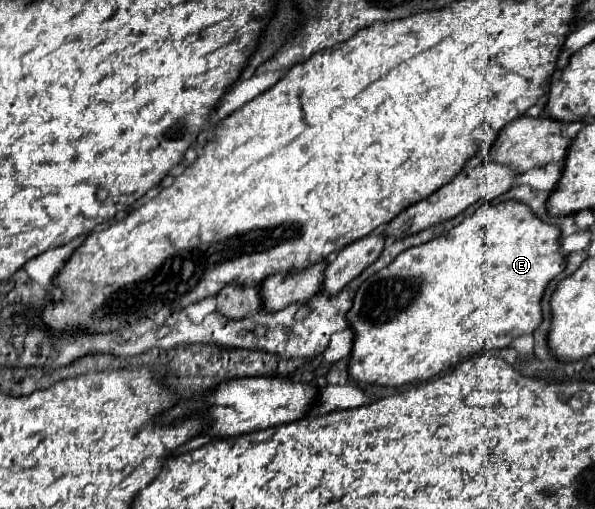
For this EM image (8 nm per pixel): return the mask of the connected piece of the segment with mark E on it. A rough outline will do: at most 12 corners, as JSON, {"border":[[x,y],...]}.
{"border":[[480,206],[370,276],[348,376],[424,382],[542,320],[560,230]]}

